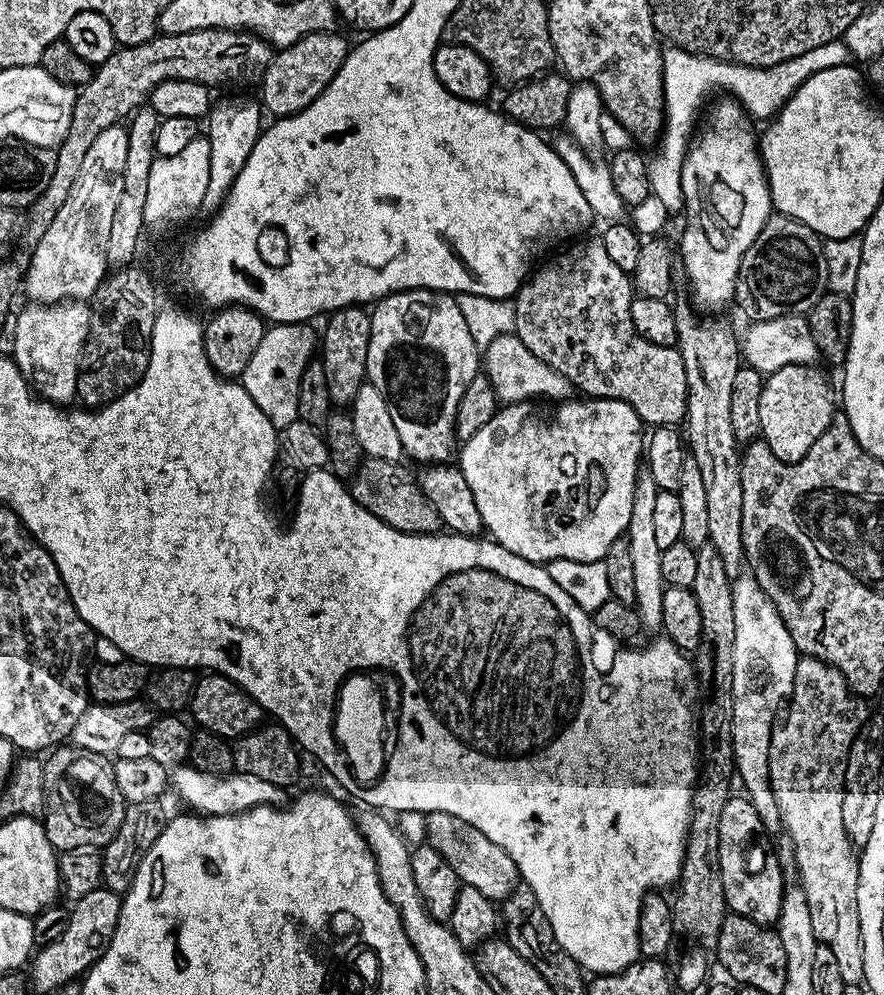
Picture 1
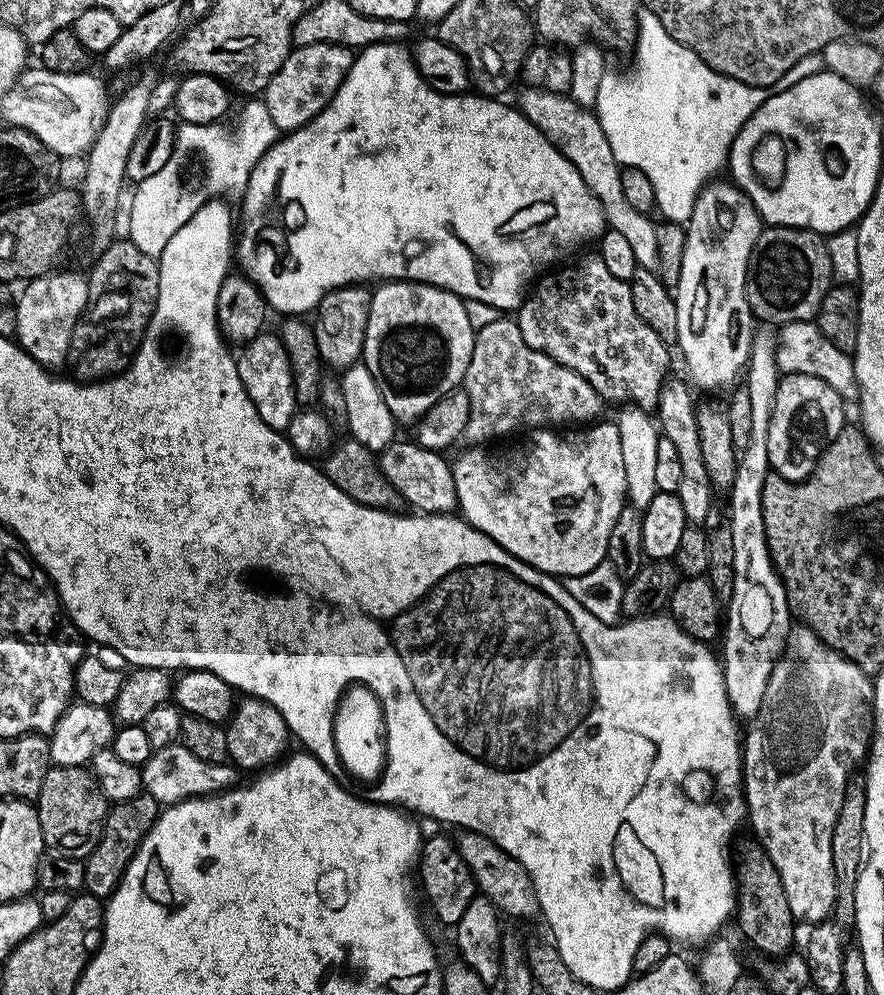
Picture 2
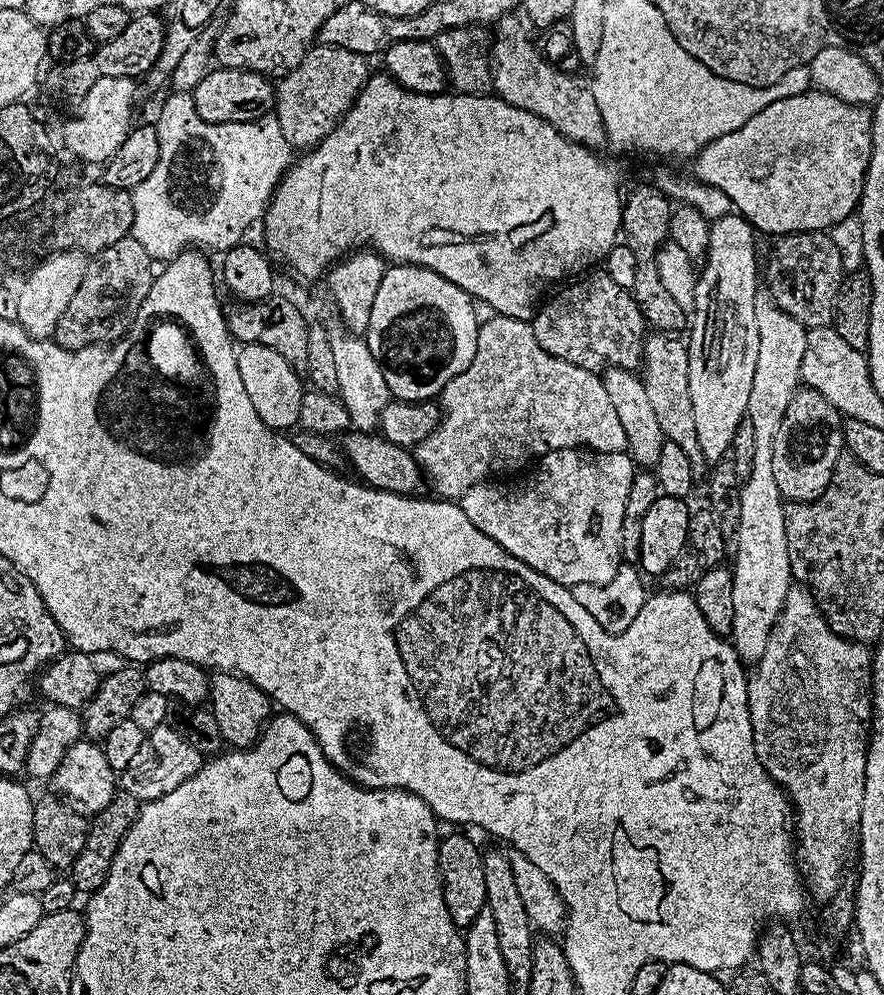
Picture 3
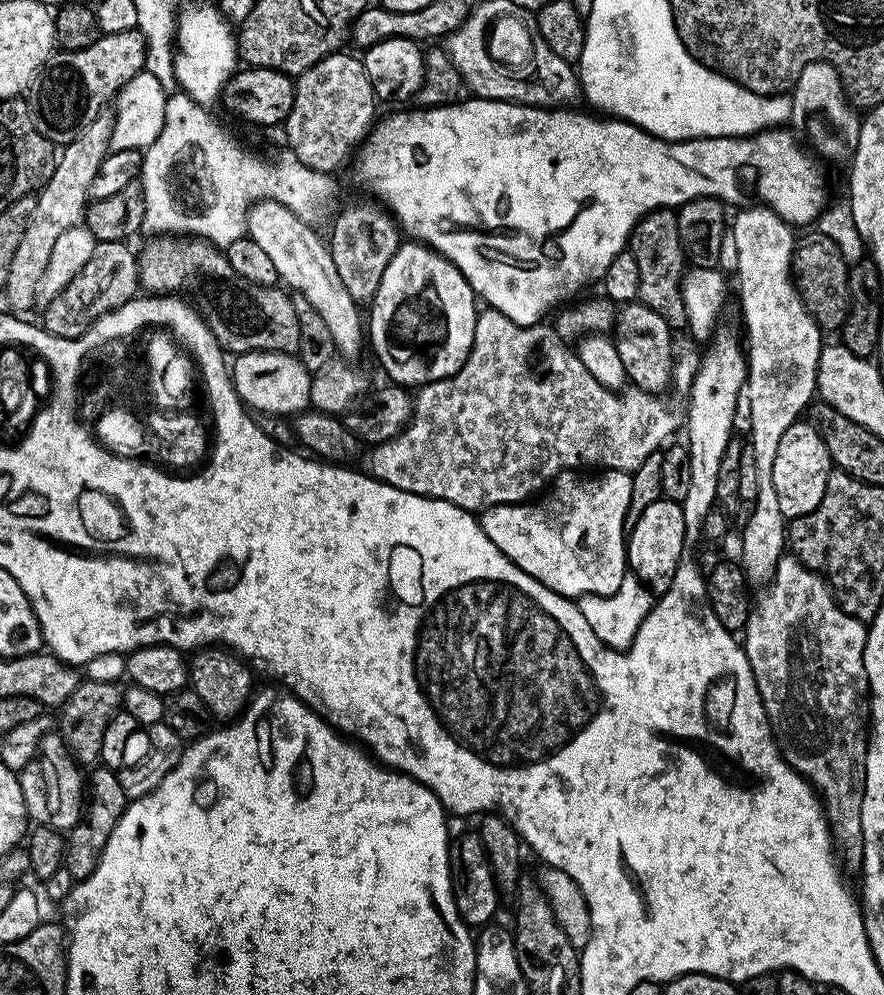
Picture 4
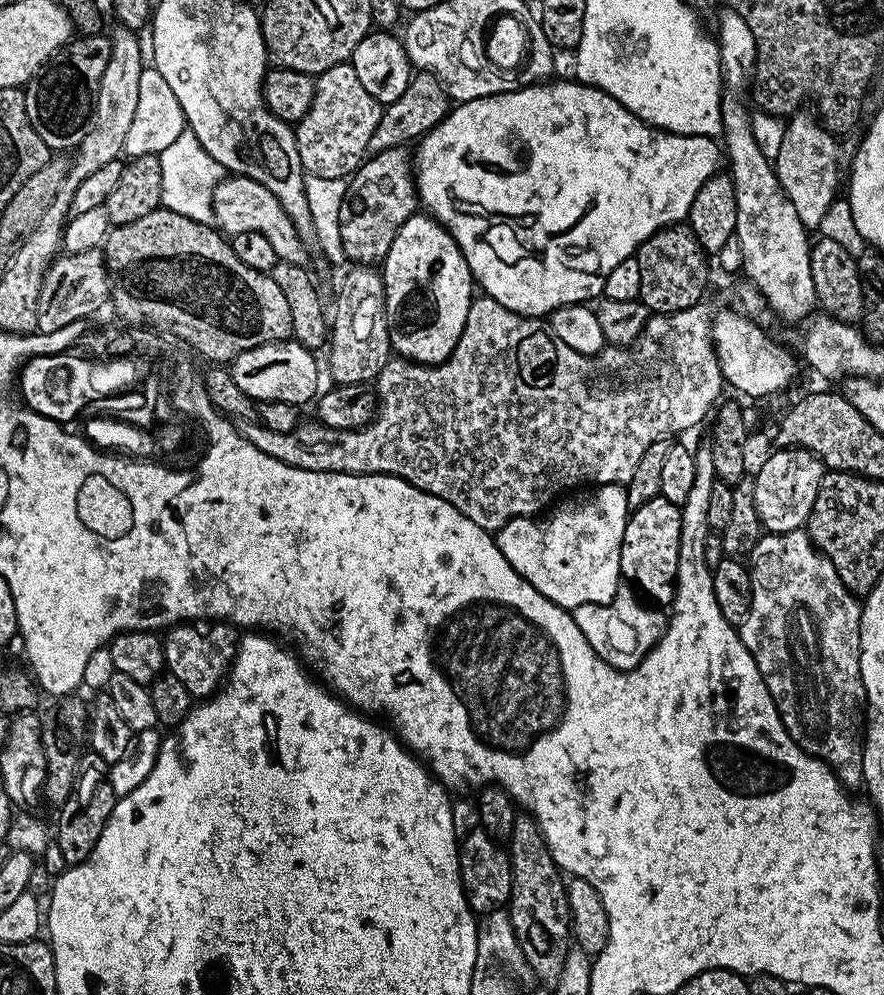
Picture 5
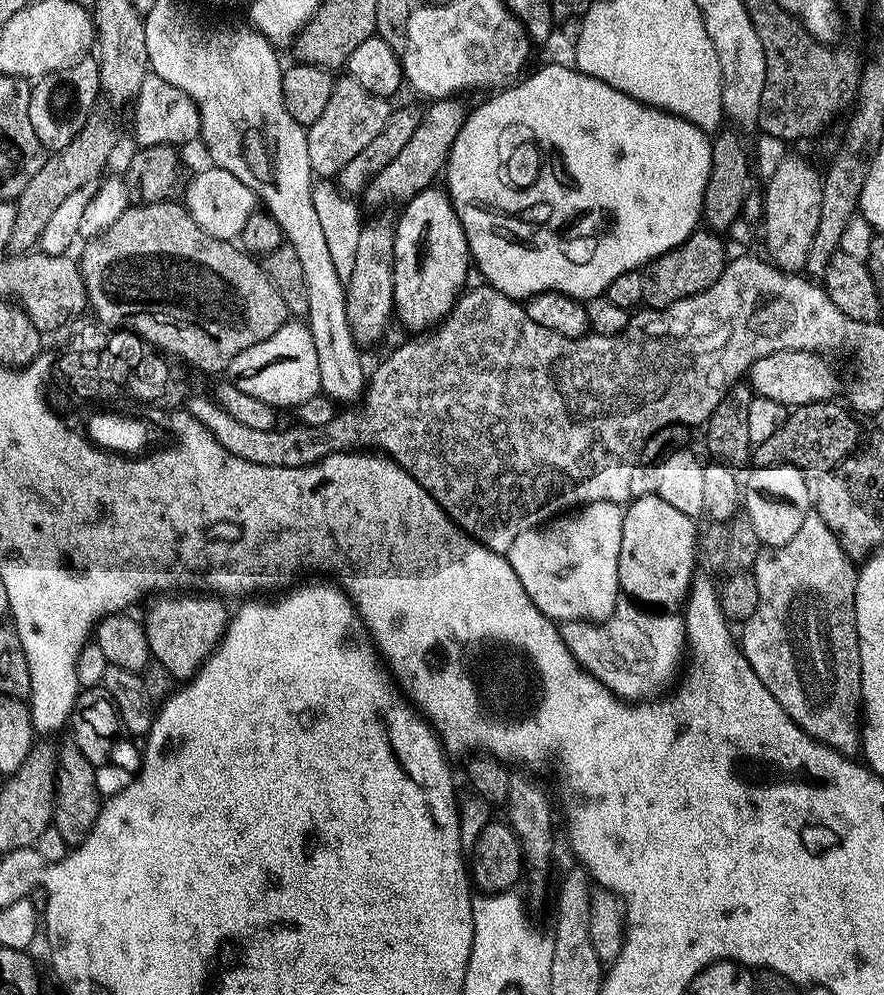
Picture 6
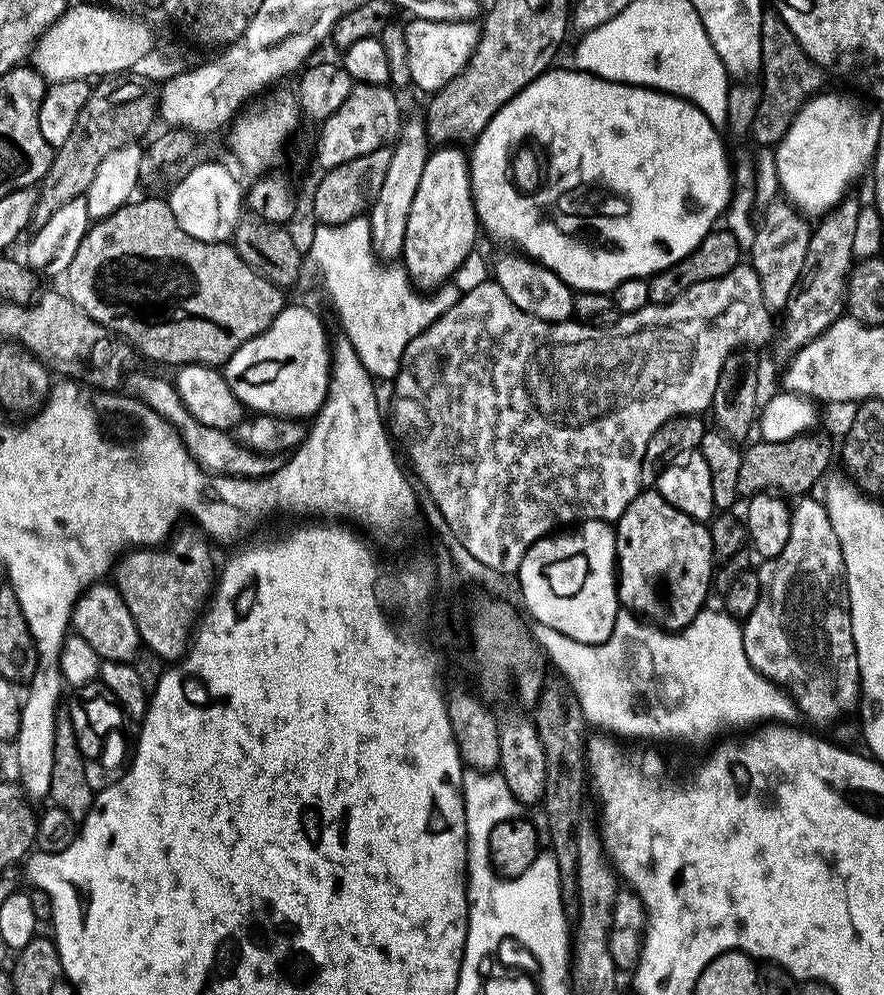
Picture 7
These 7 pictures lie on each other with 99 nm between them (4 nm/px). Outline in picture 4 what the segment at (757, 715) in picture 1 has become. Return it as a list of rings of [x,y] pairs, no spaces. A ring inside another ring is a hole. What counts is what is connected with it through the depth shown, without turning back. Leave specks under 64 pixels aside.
[[[744,206],[739,209],[740,212],[736,217],[731,217],[730,220],[730,244],[736,247],[736,280],[740,283],[740,312],[744,315],[744,328],[748,331],[748,344],[746,340],[746,404],[748,400],[748,432],[752,435],[750,445],[754,450],[754,458],[757,460],[757,480],[758,480],[758,496],[753,504],[751,512],[748,513],[747,520],[743,521],[744,537],[740,540],[740,552],[744,555],[742,559],[742,567],[744,575],[748,577],[749,585],[760,586],[767,585],[772,579],[774,570],[778,566],[780,557],[786,552],[786,519],[778,508],[778,496],[775,494],[774,482],[771,480],[771,471],[774,467],[774,458],[778,456],[778,444],[782,439],[782,434],[790,426],[799,421],[805,415],[806,409],[813,403],[816,391],[816,371],[818,370],[818,358],[820,357],[820,349],[822,347],[822,330],[816,324],[816,317],[808,311],[804,305],[804,299],[800,297],[800,292],[796,288],[796,282],[792,278],[792,253],[794,251],[794,243],[792,244],[793,225],[787,224],[786,221],[778,214],[774,214],[774,210],[767,206],[761,208],[748,208],[752,206]]]

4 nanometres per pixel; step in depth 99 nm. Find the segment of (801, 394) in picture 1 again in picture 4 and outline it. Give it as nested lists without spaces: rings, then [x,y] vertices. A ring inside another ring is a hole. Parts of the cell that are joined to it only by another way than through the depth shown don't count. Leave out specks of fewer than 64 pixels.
[[[796,421],[785,434],[782,434],[778,444],[778,456],[774,458],[771,480],[778,496],[778,508],[786,520],[802,517],[818,506],[833,468],[825,440],[821,438],[820,432],[813,427],[811,421]]]

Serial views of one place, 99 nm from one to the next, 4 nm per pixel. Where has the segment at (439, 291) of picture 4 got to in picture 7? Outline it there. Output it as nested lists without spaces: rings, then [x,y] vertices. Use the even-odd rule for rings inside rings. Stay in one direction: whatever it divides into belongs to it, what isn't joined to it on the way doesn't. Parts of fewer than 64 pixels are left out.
[[[440,146],[435,150],[429,151],[426,166],[422,166],[422,182],[418,182],[418,190],[414,194],[414,202],[410,206],[410,219],[406,222],[406,238],[404,239],[404,250],[402,253],[402,264],[406,267],[411,276],[411,283],[420,290],[435,290],[445,283],[452,275],[463,266],[468,260],[468,255],[472,252],[472,247],[476,244],[476,232],[478,233],[478,221],[476,218],[476,207],[472,201],[472,183],[468,173],[468,156],[460,146]]]

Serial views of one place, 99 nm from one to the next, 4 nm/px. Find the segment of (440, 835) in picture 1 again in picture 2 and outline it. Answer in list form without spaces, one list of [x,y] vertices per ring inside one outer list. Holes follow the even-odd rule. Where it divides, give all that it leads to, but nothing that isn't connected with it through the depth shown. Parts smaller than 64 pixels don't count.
[[[467,830],[461,831],[459,835],[454,840],[456,849],[462,854],[466,866],[470,866],[470,874],[476,879],[477,889],[495,906],[497,912],[505,917],[513,916],[516,920],[528,920],[540,912],[530,874],[526,874],[517,860],[507,856],[489,836]]]

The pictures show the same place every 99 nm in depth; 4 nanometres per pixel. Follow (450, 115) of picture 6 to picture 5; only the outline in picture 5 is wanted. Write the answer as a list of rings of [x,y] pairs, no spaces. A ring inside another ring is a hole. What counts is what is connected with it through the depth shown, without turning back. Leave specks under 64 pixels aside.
[[[407,147],[387,148],[369,155],[364,163],[347,177],[342,210],[338,210],[338,230],[342,233],[342,250],[356,266],[383,265],[386,254],[402,226],[418,212],[418,193],[414,179],[414,156]]]

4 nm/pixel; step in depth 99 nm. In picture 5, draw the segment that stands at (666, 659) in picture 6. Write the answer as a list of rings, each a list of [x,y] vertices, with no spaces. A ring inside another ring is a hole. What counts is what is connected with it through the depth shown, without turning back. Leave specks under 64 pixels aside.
[[[621,586],[608,604],[587,604],[571,609],[578,630],[586,634],[586,642],[596,651],[596,656],[619,672],[629,672],[644,661],[644,655],[656,647],[666,627],[665,613],[651,612],[636,601],[637,593],[631,587]]]

